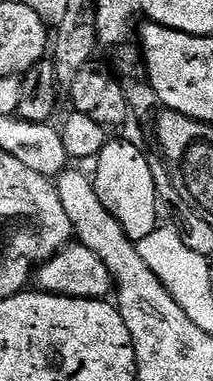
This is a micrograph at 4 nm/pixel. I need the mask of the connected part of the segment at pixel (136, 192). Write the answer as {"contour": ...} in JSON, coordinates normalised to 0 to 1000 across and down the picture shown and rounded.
{"contour":[[[507,370],[451,409],[455,428],[460,441],[432,462],[441,493],[488,549],[507,549],[507,559],[563,580],[563,601],[582,601],[582,612],[634,643],[676,622],[728,614],[746,604],[751,504],[681,402],[629,375]]]}

